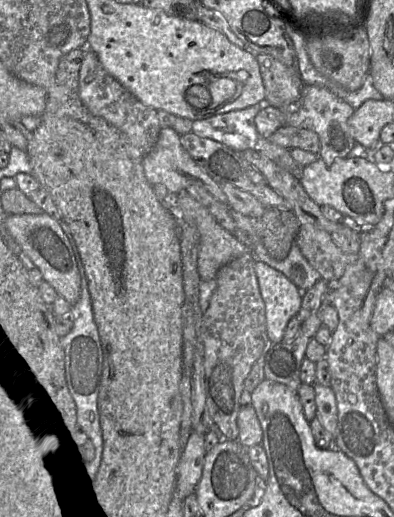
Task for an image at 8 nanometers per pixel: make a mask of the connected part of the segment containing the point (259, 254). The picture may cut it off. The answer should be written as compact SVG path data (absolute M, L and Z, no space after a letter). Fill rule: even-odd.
M293 242L285 258L280 261L271 258L262 246L254 246L249 250L256 260L262 261L289 278L298 289L304 293L320 280L320 274L315 270L302 255L298 245Z

